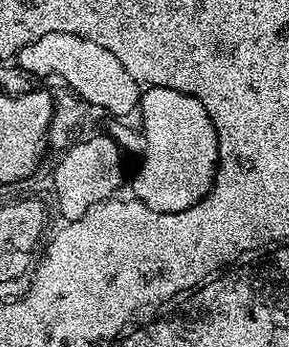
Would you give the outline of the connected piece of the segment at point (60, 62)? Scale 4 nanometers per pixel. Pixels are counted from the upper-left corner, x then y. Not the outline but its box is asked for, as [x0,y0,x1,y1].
[21,33,137,109]

